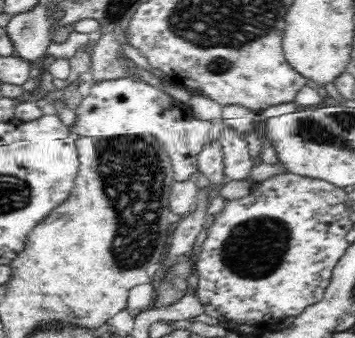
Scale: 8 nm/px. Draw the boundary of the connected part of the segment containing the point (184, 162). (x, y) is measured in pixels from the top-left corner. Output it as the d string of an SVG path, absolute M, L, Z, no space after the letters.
M129 76L91 82L88 94L83 97L75 110L77 122L71 131L85 137L117 137L117 135L130 136L137 133L154 136L169 154L176 181L185 181L198 171L198 153L203 146L217 140L225 127L222 121L198 120L186 109L186 106L187 103L174 99L166 91L161 91L147 82L135 82Z

